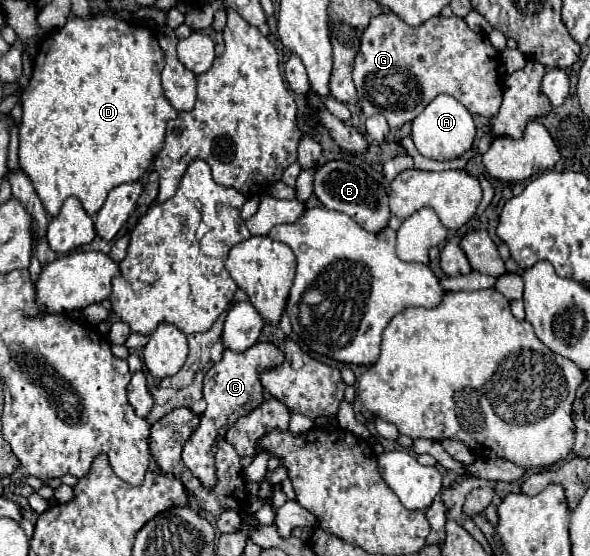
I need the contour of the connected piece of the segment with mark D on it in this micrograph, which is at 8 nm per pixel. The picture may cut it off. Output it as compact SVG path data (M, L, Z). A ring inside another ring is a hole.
M96 16L96 18L90 18L90 20L70 18L64 28L56 30L54 34L50 34L44 40L42 50L34 60L34 72L32 72L30 84L24 90L24 98L22 98L24 116L22 116L22 122L20 122L20 152L18 152L20 158L18 158L18 166L32 180L32 186L34 186L38 198L42 200L46 212L52 218L60 212L60 206L70 196L80 200L80 204L82 204L82 208L86 210L88 216L94 216L102 208L102 204L104 204L104 200L106 200L106 196L108 196L108 192L112 188L116 188L116 186L120 186L124 182L136 182L148 170L154 156L162 150L164 136L166 136L166 122L178 116L178 112L172 108L172 104L164 96L164 90L162 90L162 84L160 84L162 68L164 68L164 52L160 50L160 44L158 44L158 38L154 36L154 32L150 28L136 26L136 24L124 22L120 18L108 18L108 16Z

